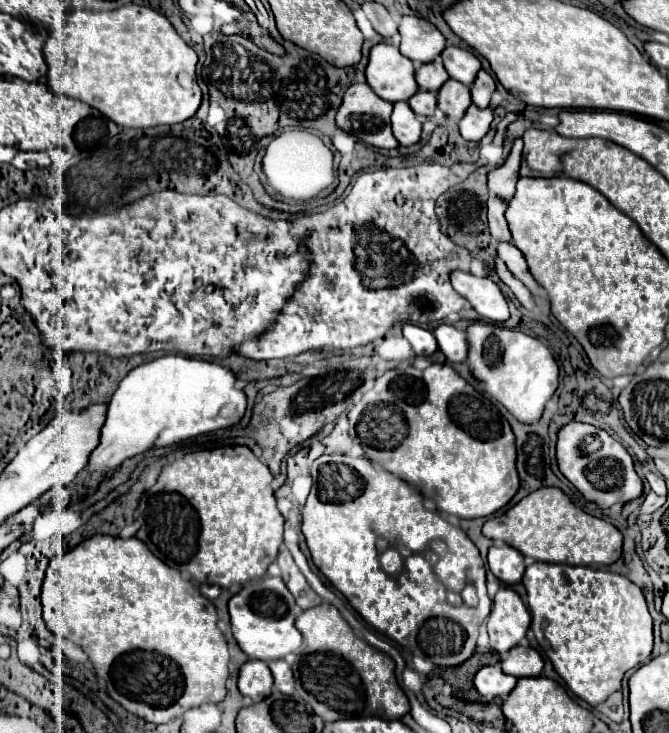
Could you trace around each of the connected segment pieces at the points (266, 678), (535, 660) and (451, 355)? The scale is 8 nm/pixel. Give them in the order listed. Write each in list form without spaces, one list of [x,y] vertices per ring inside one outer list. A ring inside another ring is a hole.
[[[247,660],[239,672],[239,692],[249,696],[253,702],[261,702],[265,696],[271,694],[273,676],[269,666],[261,660]]]
[[[515,646],[503,656],[501,666],[505,674],[511,674],[515,678],[539,676],[543,670],[543,658],[539,656],[537,650],[529,646]]]
[[[441,324],[435,328],[435,338],[439,344],[439,350],[447,356],[449,362],[465,362],[467,358],[467,340],[465,340],[465,332],[449,326],[449,324]]]

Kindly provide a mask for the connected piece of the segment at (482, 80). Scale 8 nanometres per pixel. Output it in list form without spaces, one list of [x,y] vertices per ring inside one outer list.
[[[481,70],[475,78],[475,82],[471,84],[471,96],[473,96],[473,104],[477,104],[479,108],[487,108],[491,102],[491,94],[495,92],[495,80],[491,78],[491,74],[487,74],[485,70]]]

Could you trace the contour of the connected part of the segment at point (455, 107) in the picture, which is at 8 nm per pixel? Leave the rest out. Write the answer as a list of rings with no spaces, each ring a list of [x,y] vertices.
[[[447,80],[441,90],[437,92],[437,106],[455,120],[461,120],[461,116],[467,112],[471,104],[469,96],[469,86],[457,82],[457,80]]]

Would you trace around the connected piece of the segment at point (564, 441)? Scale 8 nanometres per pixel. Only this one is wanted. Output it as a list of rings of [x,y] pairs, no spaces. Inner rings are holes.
[[[571,422],[559,430],[559,440],[557,440],[557,464],[561,474],[589,500],[595,502],[599,508],[609,508],[613,504],[625,504],[643,492],[643,482],[637,476],[633,468],[633,460],[629,452],[613,440],[605,430],[595,428],[591,424],[583,422]],[[587,434],[597,436],[591,454],[587,454],[583,448],[583,442]]]

